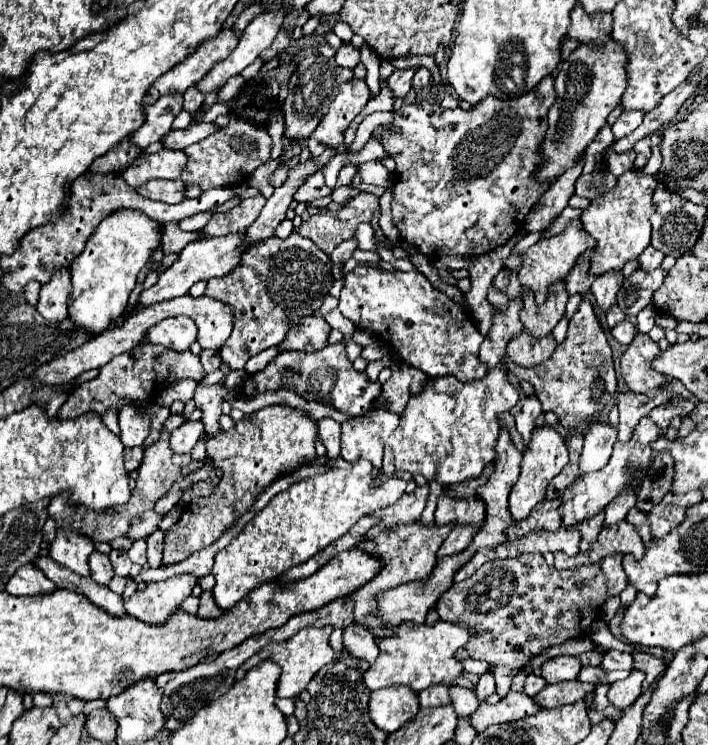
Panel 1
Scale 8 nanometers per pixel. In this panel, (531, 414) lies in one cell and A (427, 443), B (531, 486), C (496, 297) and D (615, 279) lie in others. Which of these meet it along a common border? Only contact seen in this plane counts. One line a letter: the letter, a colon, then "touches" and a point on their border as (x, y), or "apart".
A: touches (515, 404)
B: touches (531, 437)
C: apart
D: apart

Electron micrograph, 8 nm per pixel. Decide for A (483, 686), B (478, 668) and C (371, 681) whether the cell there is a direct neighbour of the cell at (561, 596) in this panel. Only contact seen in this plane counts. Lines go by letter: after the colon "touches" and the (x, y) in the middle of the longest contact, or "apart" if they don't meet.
A: touches (494, 679)
B: touches (481, 660)
C: touches (459, 623)

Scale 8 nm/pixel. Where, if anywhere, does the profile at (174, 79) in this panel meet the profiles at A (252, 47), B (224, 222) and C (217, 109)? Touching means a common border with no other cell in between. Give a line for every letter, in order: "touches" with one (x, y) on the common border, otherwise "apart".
A: touches (217, 63)
B: apart
C: apart

